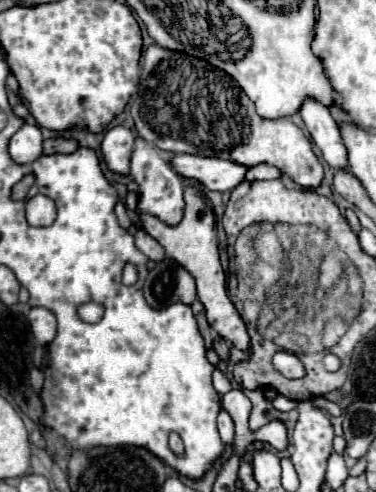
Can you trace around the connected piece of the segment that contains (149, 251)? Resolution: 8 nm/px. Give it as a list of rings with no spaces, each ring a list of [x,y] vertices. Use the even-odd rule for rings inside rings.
[[[138,230],[136,236],[134,236],[134,240],[136,240],[136,248],[140,252],[144,252],[150,260],[160,262],[164,258],[164,248],[150,234],[146,234],[144,230]]]

